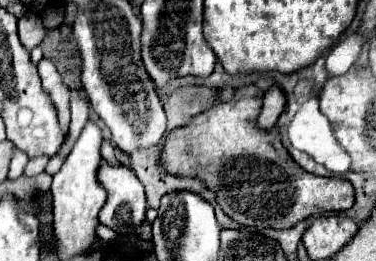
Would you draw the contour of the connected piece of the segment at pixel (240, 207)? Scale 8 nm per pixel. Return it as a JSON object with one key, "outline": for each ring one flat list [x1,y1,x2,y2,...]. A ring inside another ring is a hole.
{"outline":[[251,85,251,99,249,99,249,87,237,89,235,97,231,101,217,99,211,107,201,111,191,119,191,123,173,129,159,155,159,167,175,177,195,177,201,179,209,191,215,193,217,203,239,225,247,227,273,227,273,229,291,229,299,221,307,219,313,213,321,211,345,211,353,205,355,195,349,181,341,177,319,177,311,175,305,169,299,167,293,161,293,157,287,153,287,149,281,145,279,131,261,131,255,123,259,111,263,105,263,91,255,85]]}

